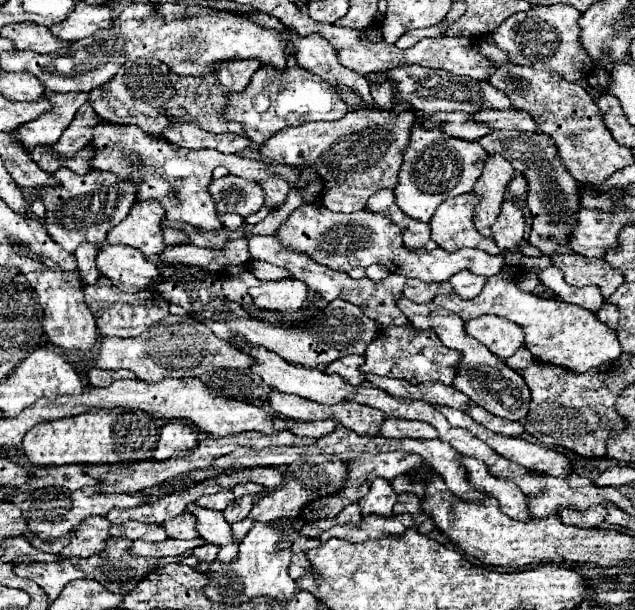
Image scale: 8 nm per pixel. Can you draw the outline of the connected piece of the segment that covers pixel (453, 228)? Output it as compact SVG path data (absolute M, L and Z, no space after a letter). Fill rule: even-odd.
M470 192L450 198L438 206L438 210L430 220L432 240L438 244L438 248L446 252L454 252L464 246L476 248L484 240L484 236L476 232L472 222L476 204L478 204L478 196Z

